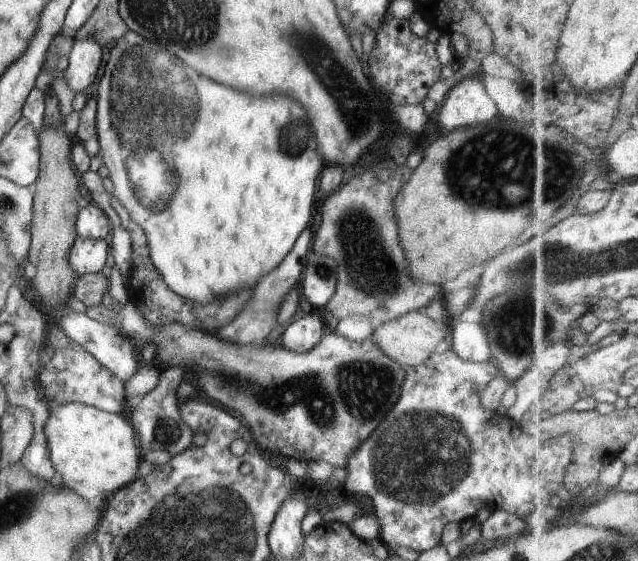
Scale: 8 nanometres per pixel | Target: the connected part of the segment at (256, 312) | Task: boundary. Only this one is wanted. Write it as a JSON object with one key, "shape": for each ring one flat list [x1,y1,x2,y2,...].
{"shape":[[306,225,302,229,302,233,298,235,298,239,294,241,293,247,290,247,290,253,284,255,284,259,278,263,278,267,272,269,270,275,262,277,262,281,258,283,258,287,254,289,254,295,252,299,246,303,246,307,242,309,242,313,232,321,228,323,226,327,218,328,214,333,216,337,224,339,224,341,230,341,230,343,238,343,239,345,250,344,251,341,259,341,264,339,268,333,270,333,270,325,272,325,272,309,274,309,274,315,276,315,276,307,282,303,284,295,288,292,288,289,292,287,292,283,297,283,297,279,302,273,305,260,307,259,307,253,310,251,312,241,312,231,310,231,310,225]]}

